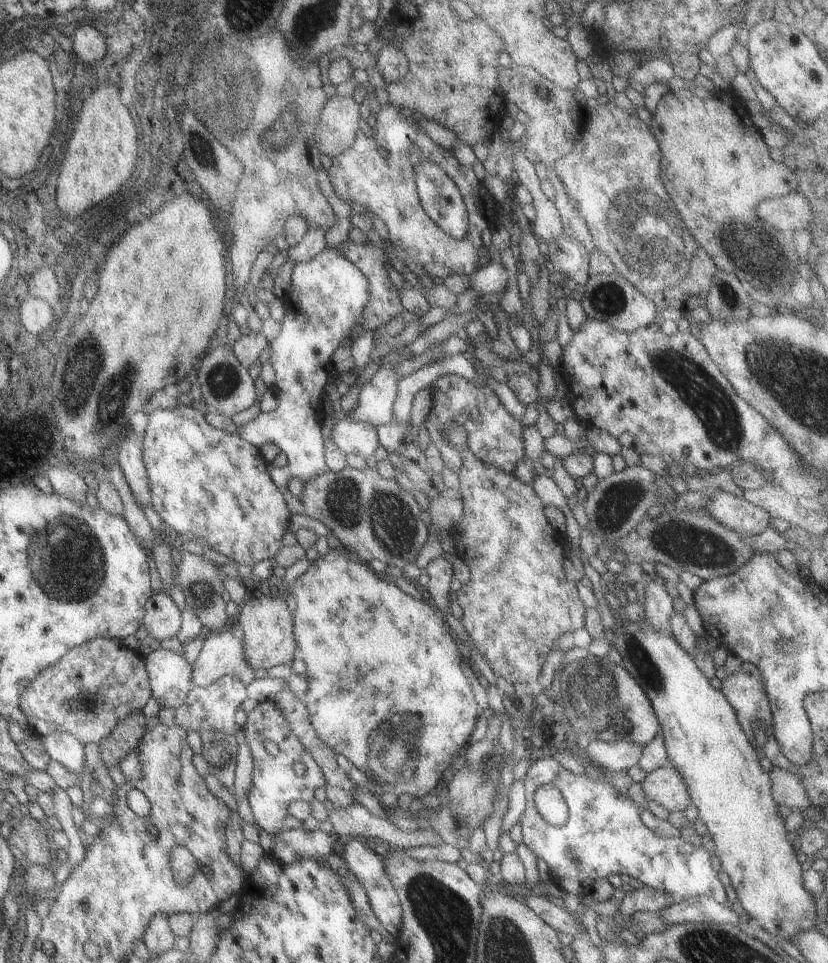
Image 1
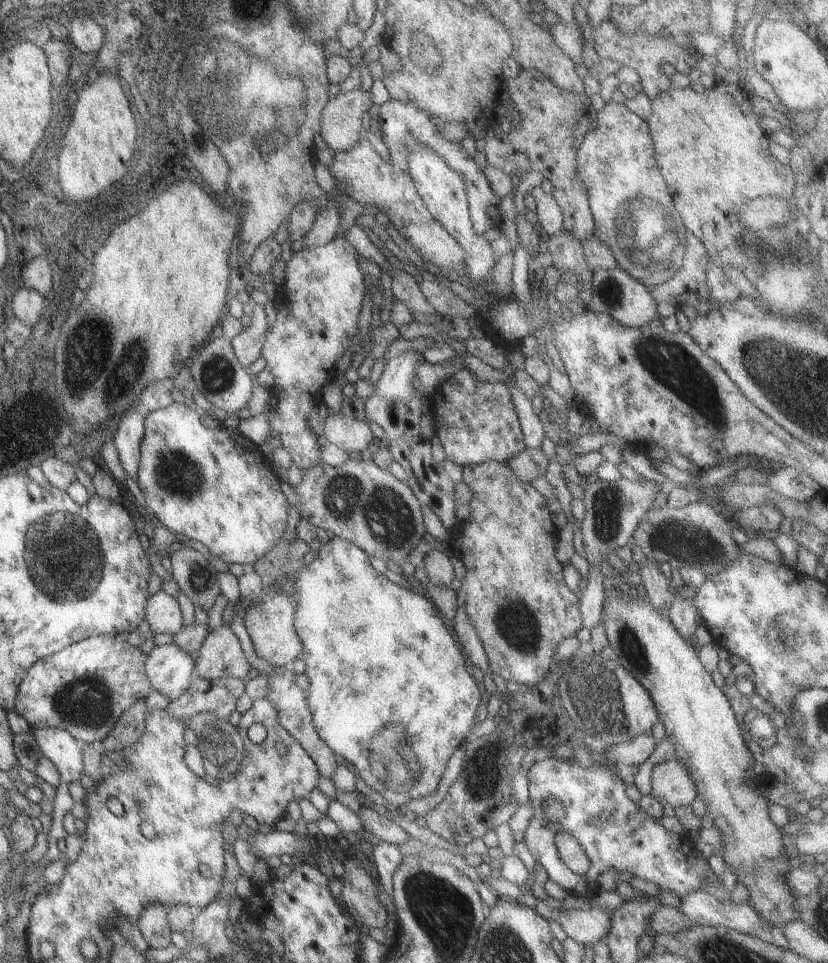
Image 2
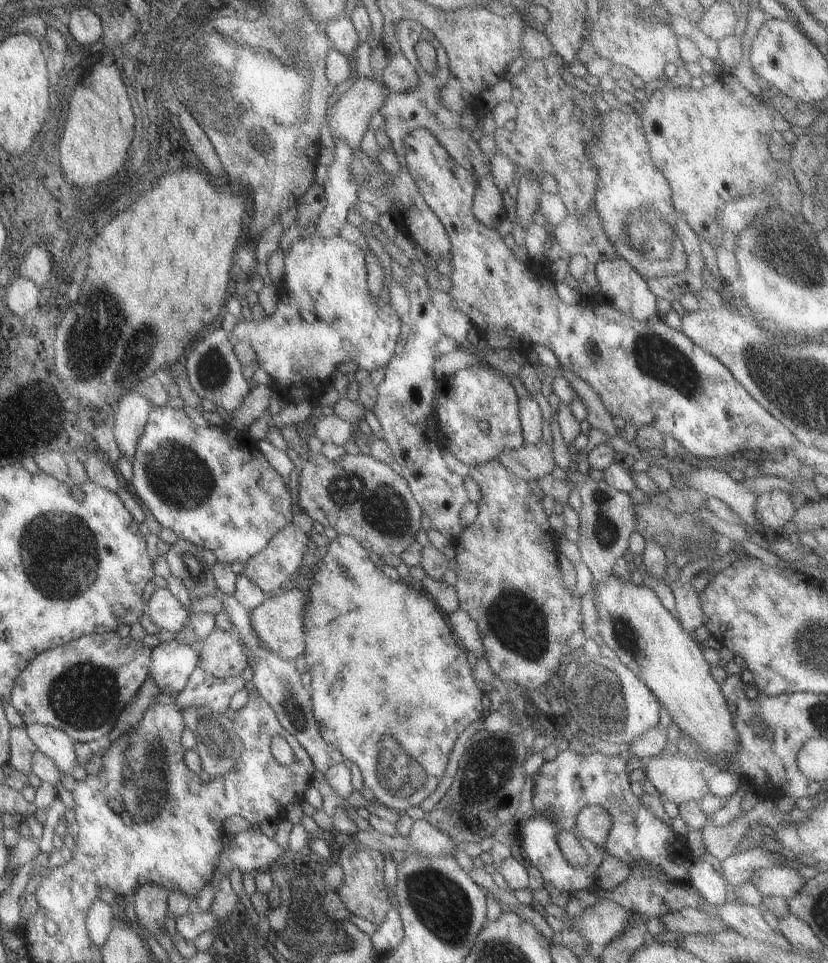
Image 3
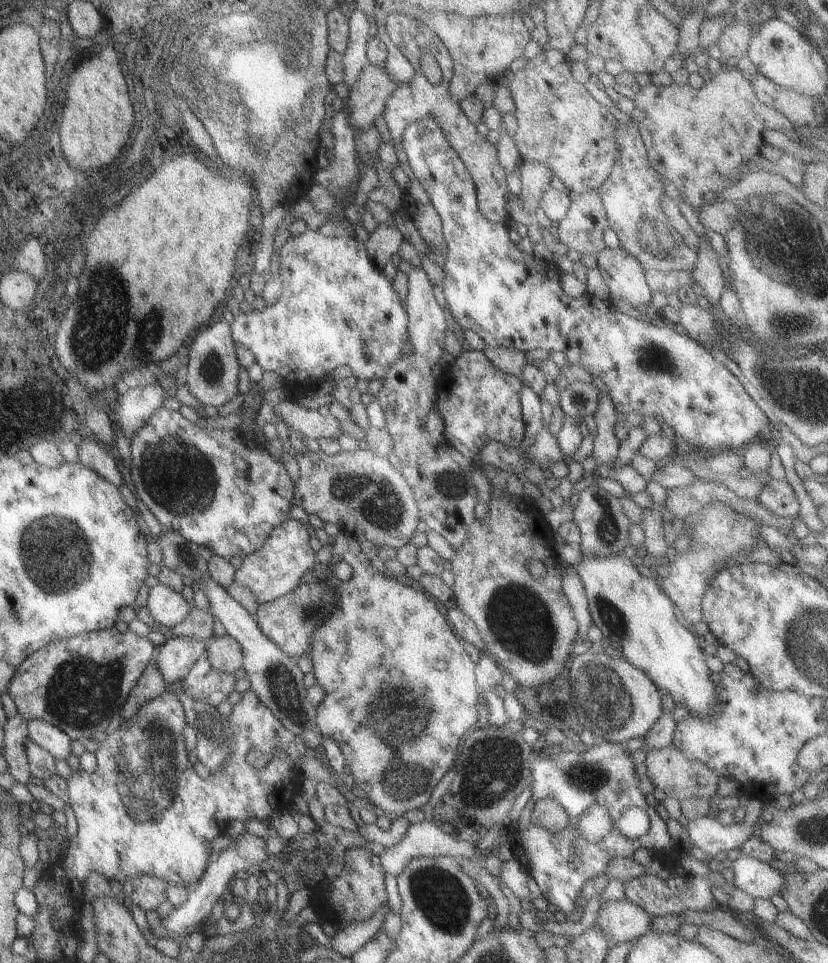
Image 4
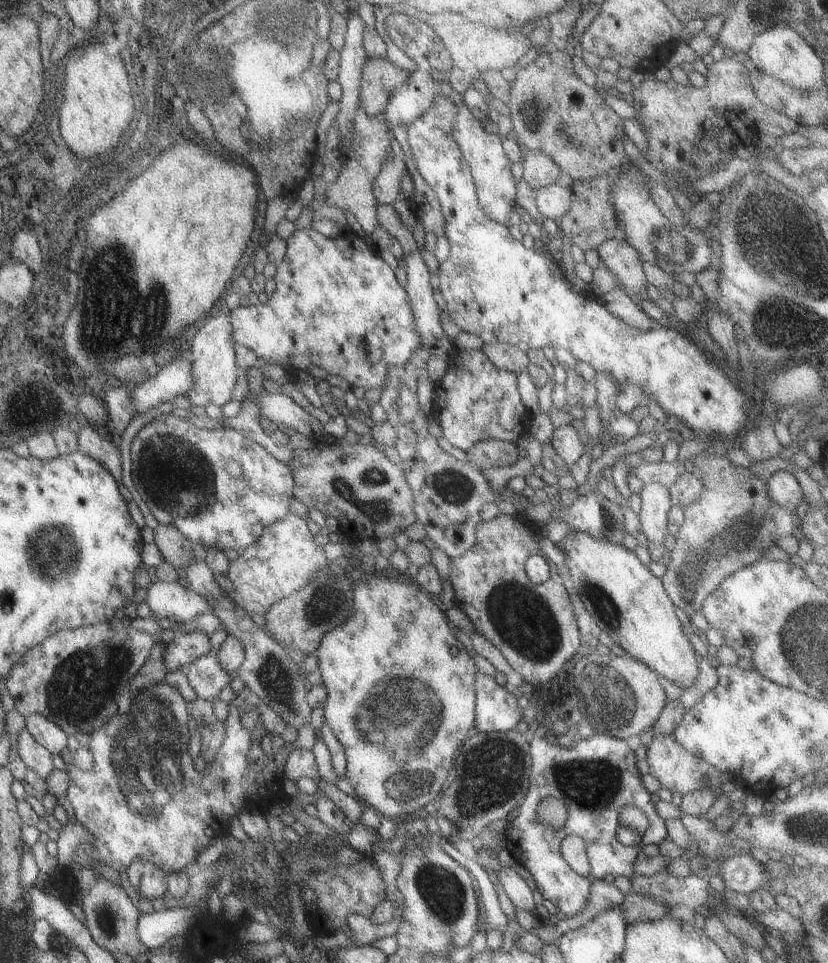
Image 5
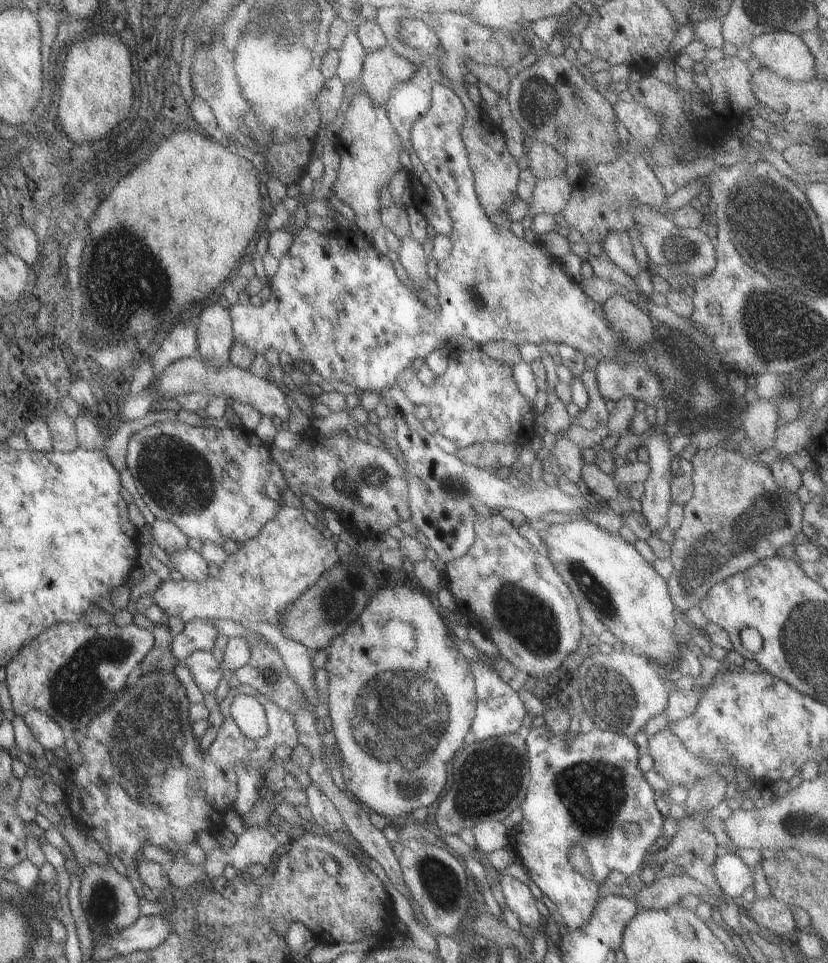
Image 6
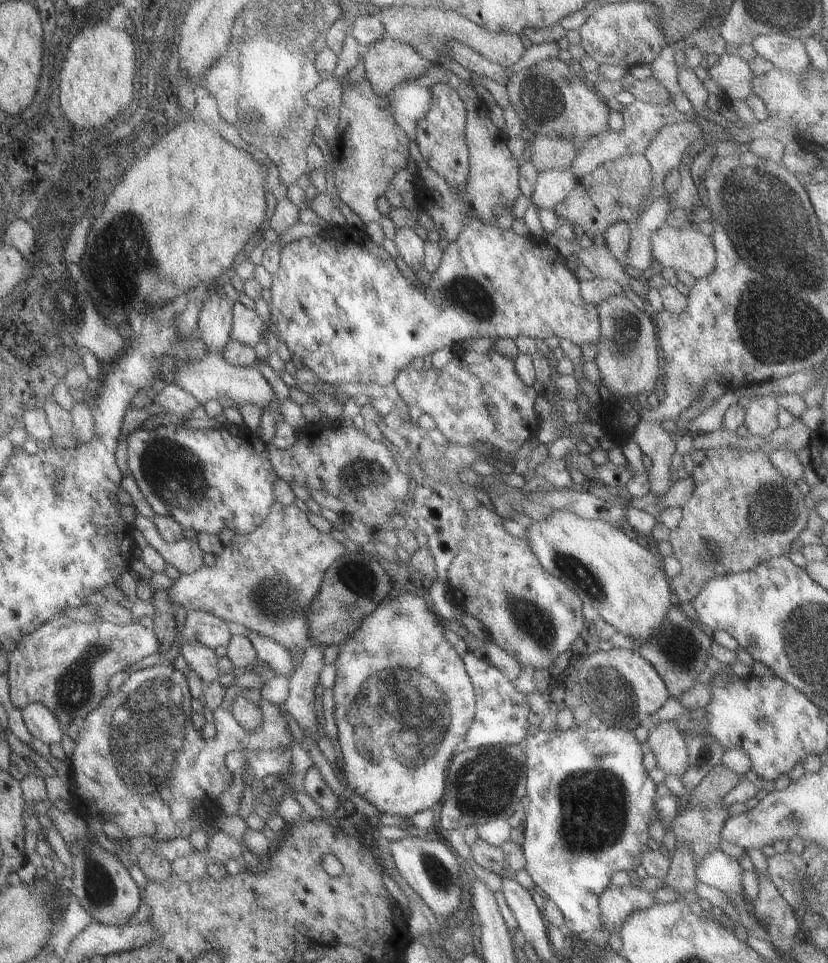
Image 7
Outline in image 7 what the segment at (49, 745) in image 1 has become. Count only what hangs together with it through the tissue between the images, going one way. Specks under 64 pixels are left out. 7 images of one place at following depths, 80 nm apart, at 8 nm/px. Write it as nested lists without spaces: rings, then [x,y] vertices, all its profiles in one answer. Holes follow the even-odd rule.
[[[29,703],[20,710],[25,728],[33,738],[43,744],[57,744],[60,742],[61,732],[58,720],[39,703]]]

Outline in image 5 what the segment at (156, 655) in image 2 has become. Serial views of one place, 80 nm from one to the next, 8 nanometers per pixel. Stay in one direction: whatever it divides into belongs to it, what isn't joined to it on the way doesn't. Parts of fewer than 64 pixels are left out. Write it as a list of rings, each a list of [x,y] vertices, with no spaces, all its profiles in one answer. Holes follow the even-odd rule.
[[[198,630],[175,634],[164,646],[162,663],[167,672],[179,670],[201,655],[211,653],[209,636]]]

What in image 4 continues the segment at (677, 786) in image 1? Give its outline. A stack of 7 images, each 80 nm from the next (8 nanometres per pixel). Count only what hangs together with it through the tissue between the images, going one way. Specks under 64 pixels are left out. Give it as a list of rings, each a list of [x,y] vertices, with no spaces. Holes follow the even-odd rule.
[[[672,744],[649,751],[643,761],[643,766],[646,768],[646,776],[653,787],[659,788],[667,798],[676,798],[679,801],[689,797],[708,799],[715,795],[716,784],[719,780],[727,780],[721,778],[708,766],[703,765],[701,761],[688,757]]]

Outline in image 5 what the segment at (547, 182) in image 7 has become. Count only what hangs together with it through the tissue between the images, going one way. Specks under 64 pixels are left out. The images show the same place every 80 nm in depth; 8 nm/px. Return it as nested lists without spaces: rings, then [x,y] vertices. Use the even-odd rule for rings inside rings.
[[[555,183],[538,188],[535,192],[535,206],[543,217],[556,221],[563,216],[571,202],[571,191]]]

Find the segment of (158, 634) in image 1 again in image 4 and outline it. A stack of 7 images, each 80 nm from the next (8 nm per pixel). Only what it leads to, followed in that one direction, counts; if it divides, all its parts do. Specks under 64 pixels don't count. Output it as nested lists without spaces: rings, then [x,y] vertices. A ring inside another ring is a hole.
[[[161,583],[150,588],[146,607],[153,617],[155,626],[166,627],[179,624],[191,608],[179,591],[171,590]]]

